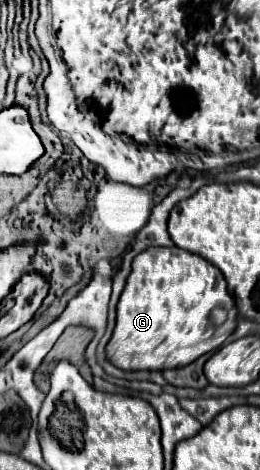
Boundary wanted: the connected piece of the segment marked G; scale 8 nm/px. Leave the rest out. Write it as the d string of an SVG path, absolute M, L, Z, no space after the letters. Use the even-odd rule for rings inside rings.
M179 247L147 249L139 253L139 257L135 257L133 271L117 303L117 325L107 345L107 359L115 367L125 371L179 369L193 363L205 353L213 353L221 349L227 337L235 331L237 319L239 319L239 311L235 307L235 299L229 295L223 273L215 265ZM219 307L227 311L227 319L221 325L211 317L211 313Z

